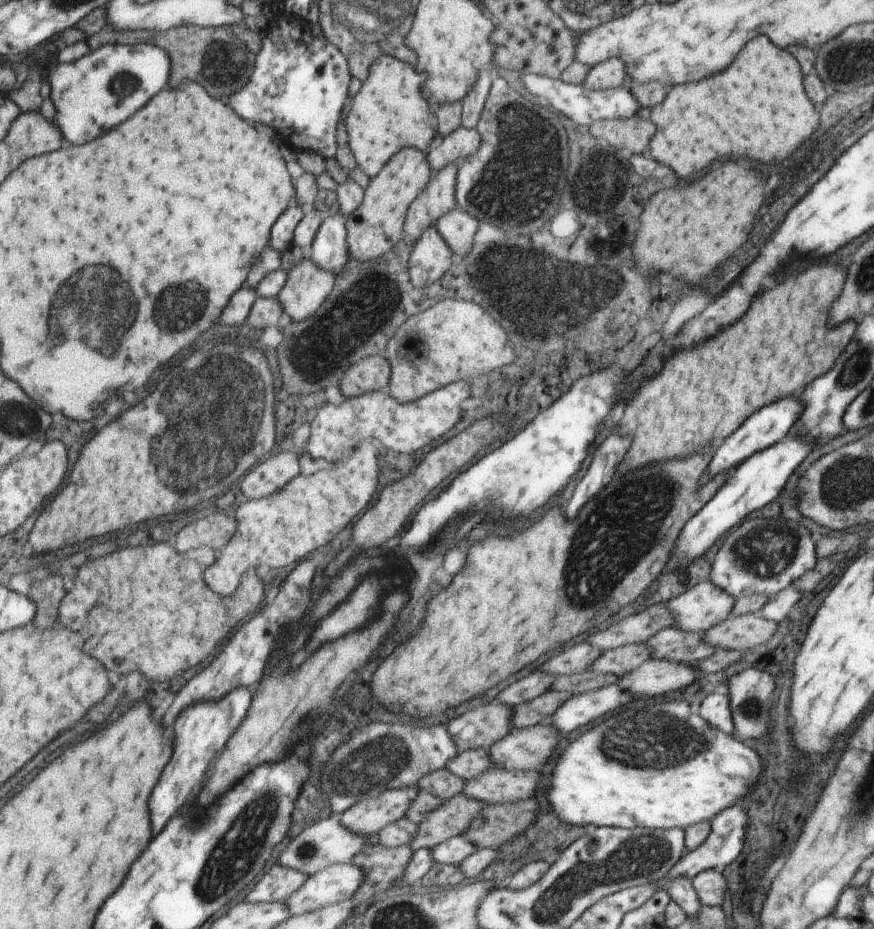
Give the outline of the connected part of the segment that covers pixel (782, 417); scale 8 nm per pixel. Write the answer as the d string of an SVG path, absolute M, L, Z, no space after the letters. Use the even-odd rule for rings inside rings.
M786 398L786 400L780 400L768 408L762 408L760 412L752 414L732 436L726 438L726 442L716 450L714 458L711 458L712 462L709 462L709 465L706 467L704 476L700 478L700 487L703 487L711 478L714 478L720 473L730 473L734 468L740 465L740 462L744 462L746 458L750 458L752 454L772 446L774 442L780 442L788 432L790 428L794 426L794 422L798 420L802 412L802 404L794 398ZM708 476L708 478L706 478Z

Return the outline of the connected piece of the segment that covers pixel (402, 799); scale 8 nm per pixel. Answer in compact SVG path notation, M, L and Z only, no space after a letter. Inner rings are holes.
M414 785L394 787L382 791L377 797L356 804L338 815L339 821L359 835L378 835L389 824L405 817L420 789Z

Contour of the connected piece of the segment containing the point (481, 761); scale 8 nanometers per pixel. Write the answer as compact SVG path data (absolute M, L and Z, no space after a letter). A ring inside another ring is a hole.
M479 748L459 752L447 762L446 768L466 782L478 778L481 774L494 768L487 749Z

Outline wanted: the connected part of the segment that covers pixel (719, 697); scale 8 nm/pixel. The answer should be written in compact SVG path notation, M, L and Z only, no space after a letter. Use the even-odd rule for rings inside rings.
M716 690L703 701L699 715L718 730L732 735L734 730L730 699L726 691Z

